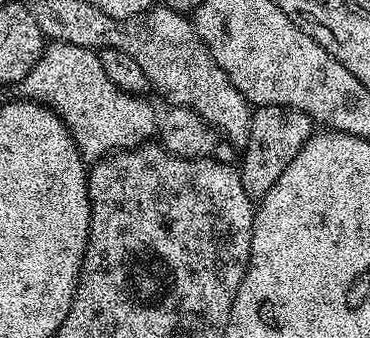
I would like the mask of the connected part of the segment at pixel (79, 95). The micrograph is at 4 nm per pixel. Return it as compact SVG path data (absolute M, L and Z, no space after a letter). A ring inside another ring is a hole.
M55 40L47 43L40 62L36 62L32 70L28 70L26 77L16 86L16 92L19 97L39 101L53 109L68 126L82 159L87 162L100 161L113 152L123 152L125 148L140 147L153 137L150 136L153 132L155 135L160 124L159 113L154 113L154 108L145 100L147 98L145 95L125 92L104 74L104 68L95 49L72 46L68 42Z

